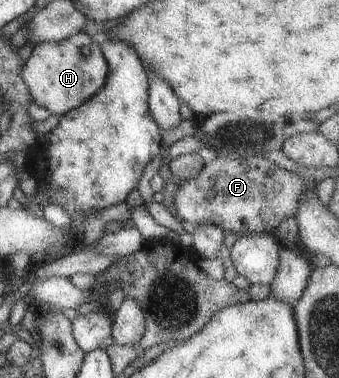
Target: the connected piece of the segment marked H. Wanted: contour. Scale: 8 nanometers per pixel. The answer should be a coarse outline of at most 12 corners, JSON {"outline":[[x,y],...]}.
{"outline":[[99,41],[38,43],[22,67],[36,105],[64,116],[105,86]]}

